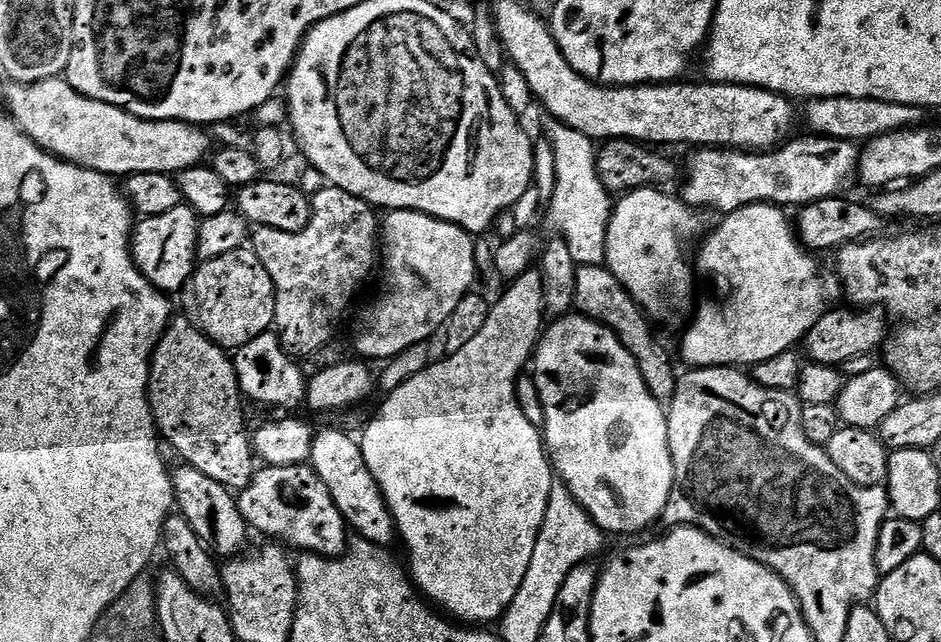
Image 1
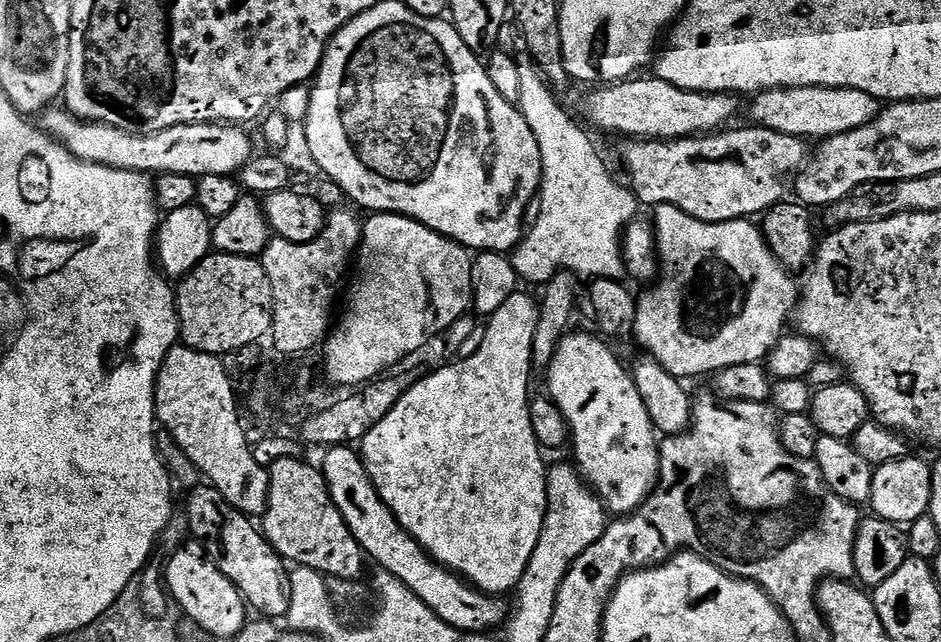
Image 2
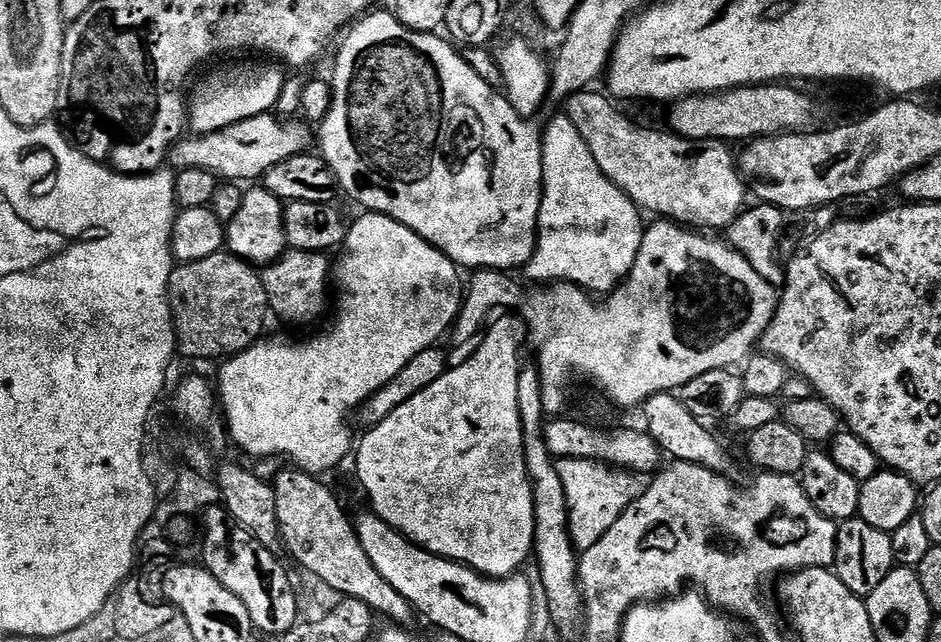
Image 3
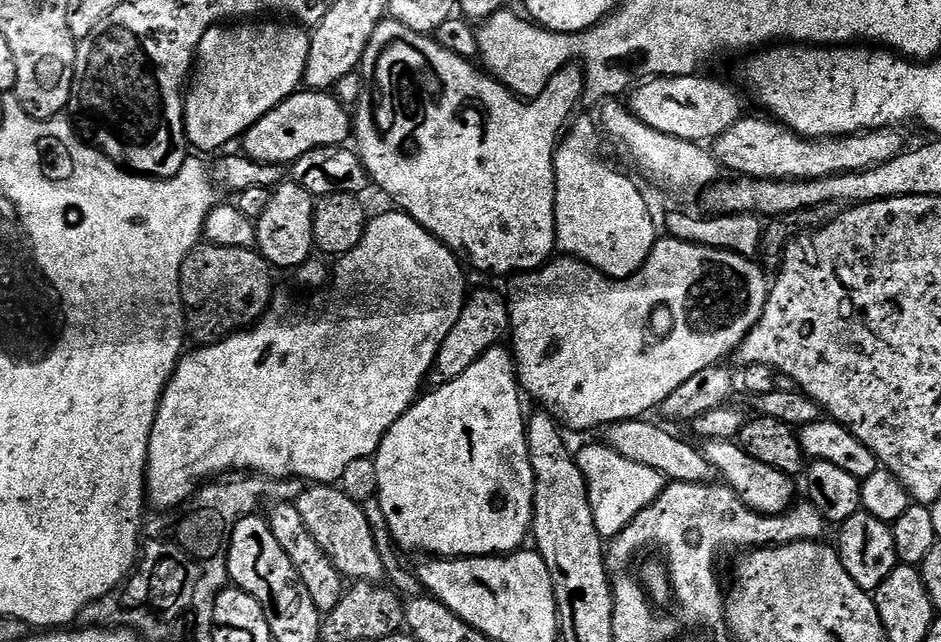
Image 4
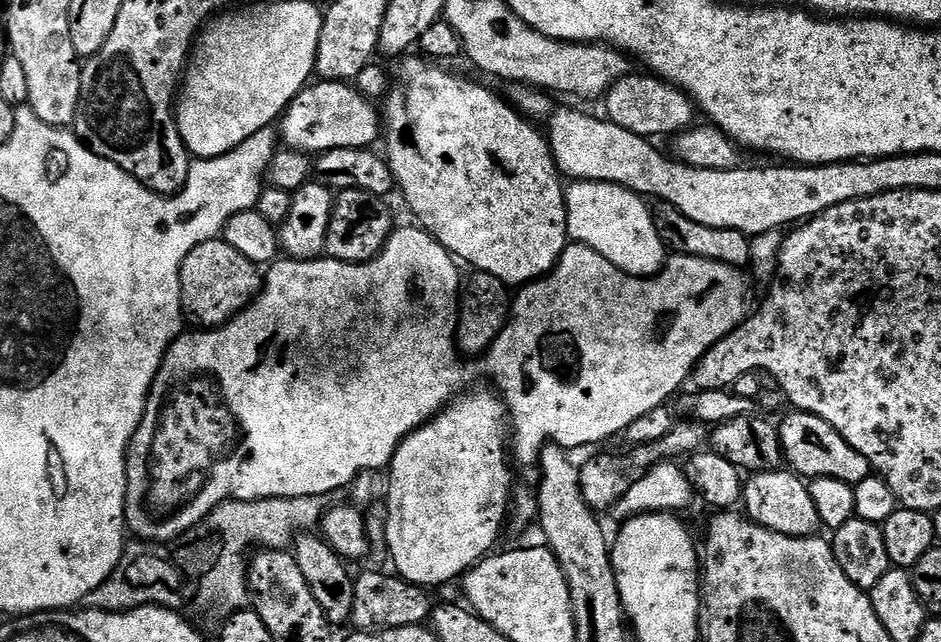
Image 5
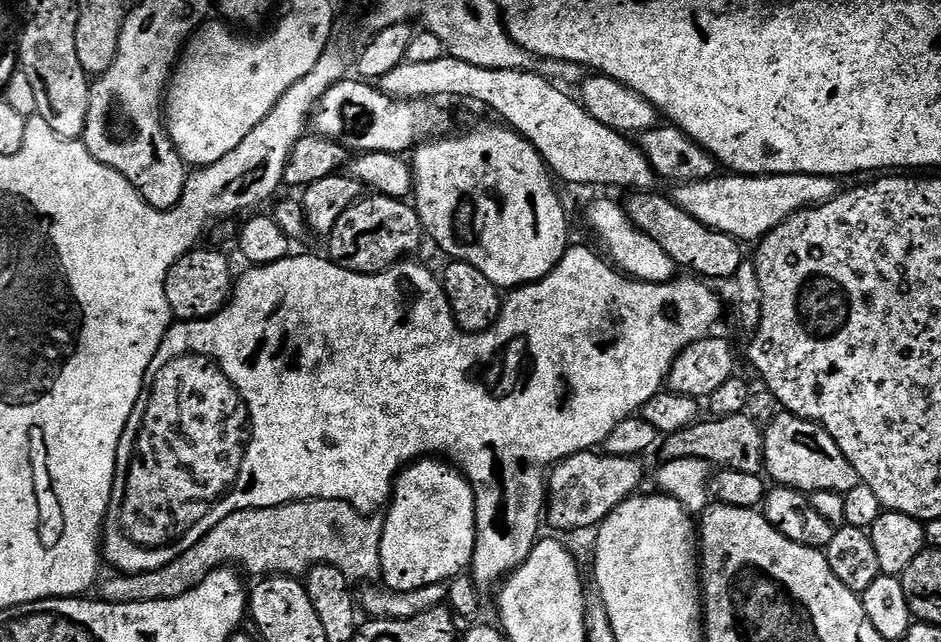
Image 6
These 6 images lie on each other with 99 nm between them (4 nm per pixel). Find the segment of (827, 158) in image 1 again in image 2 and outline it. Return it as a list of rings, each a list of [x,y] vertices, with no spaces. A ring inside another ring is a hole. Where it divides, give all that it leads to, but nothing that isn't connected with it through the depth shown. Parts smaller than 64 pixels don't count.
[[[747,126],[729,127],[711,134],[685,136],[680,140],[645,140],[630,138],[622,143],[622,160],[630,174],[630,186],[641,205],[678,206],[686,214],[707,224],[747,220],[759,217],[785,199],[784,183],[795,177],[810,156],[810,148],[798,136],[778,134],[769,128]]]

